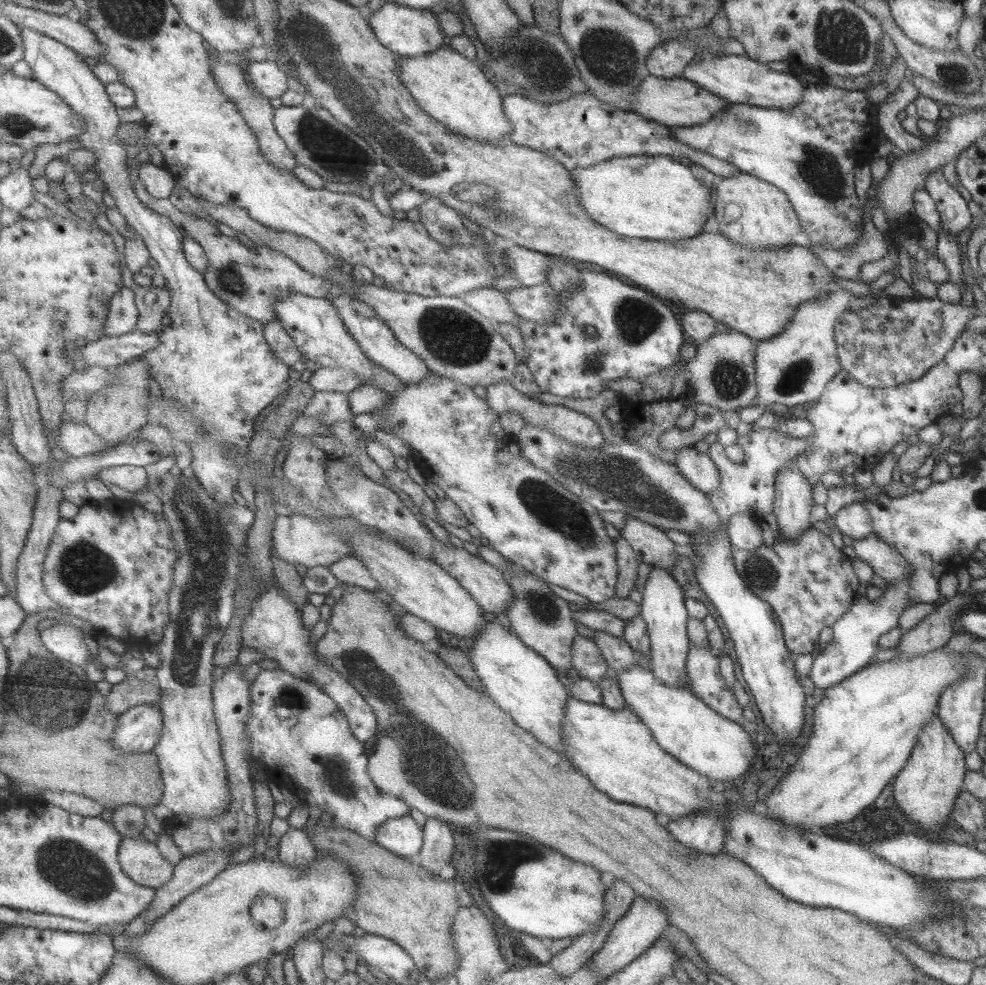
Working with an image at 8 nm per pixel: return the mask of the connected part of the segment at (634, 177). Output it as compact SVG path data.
M627 155L622 157L608 158L603 161L599 161L595 165L591 165L585 168L580 168L573 171L573 178L577 182L577 192L579 192L581 198L581 206L588 212L589 218L593 218L593 222L601 226L608 227L609 230L616 231L617 234L625 235L633 238L643 238L645 240L654 241L677 241L685 238L691 238L702 232L702 226L705 224L708 215L713 213L712 197L709 186L705 186L701 180L697 180L688 166L681 164L677 158L665 155Z

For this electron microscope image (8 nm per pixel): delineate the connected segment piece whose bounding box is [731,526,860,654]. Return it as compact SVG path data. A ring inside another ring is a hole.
M811 526L797 539L779 540L776 547L761 544L750 552L732 547L731 557L742 582L777 615L791 653L807 654L818 648L819 632L847 612L860 585L851 560L831 543L829 535Z

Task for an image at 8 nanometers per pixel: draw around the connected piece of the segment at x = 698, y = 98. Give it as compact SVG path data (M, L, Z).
M647 75L645 80L641 81L640 88L637 88L632 95L632 111L667 127L701 125L701 123L709 122L715 117L715 113L721 113L721 109L726 108L729 104L714 95L681 76L659 78Z

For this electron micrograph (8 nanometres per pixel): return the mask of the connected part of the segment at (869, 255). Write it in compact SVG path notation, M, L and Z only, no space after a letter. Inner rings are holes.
M863 218L863 235L857 243L845 249L827 249L819 245L811 245L811 252L819 256L819 262L835 277L859 280L859 267L863 262L871 262L885 256L887 242L869 218Z

